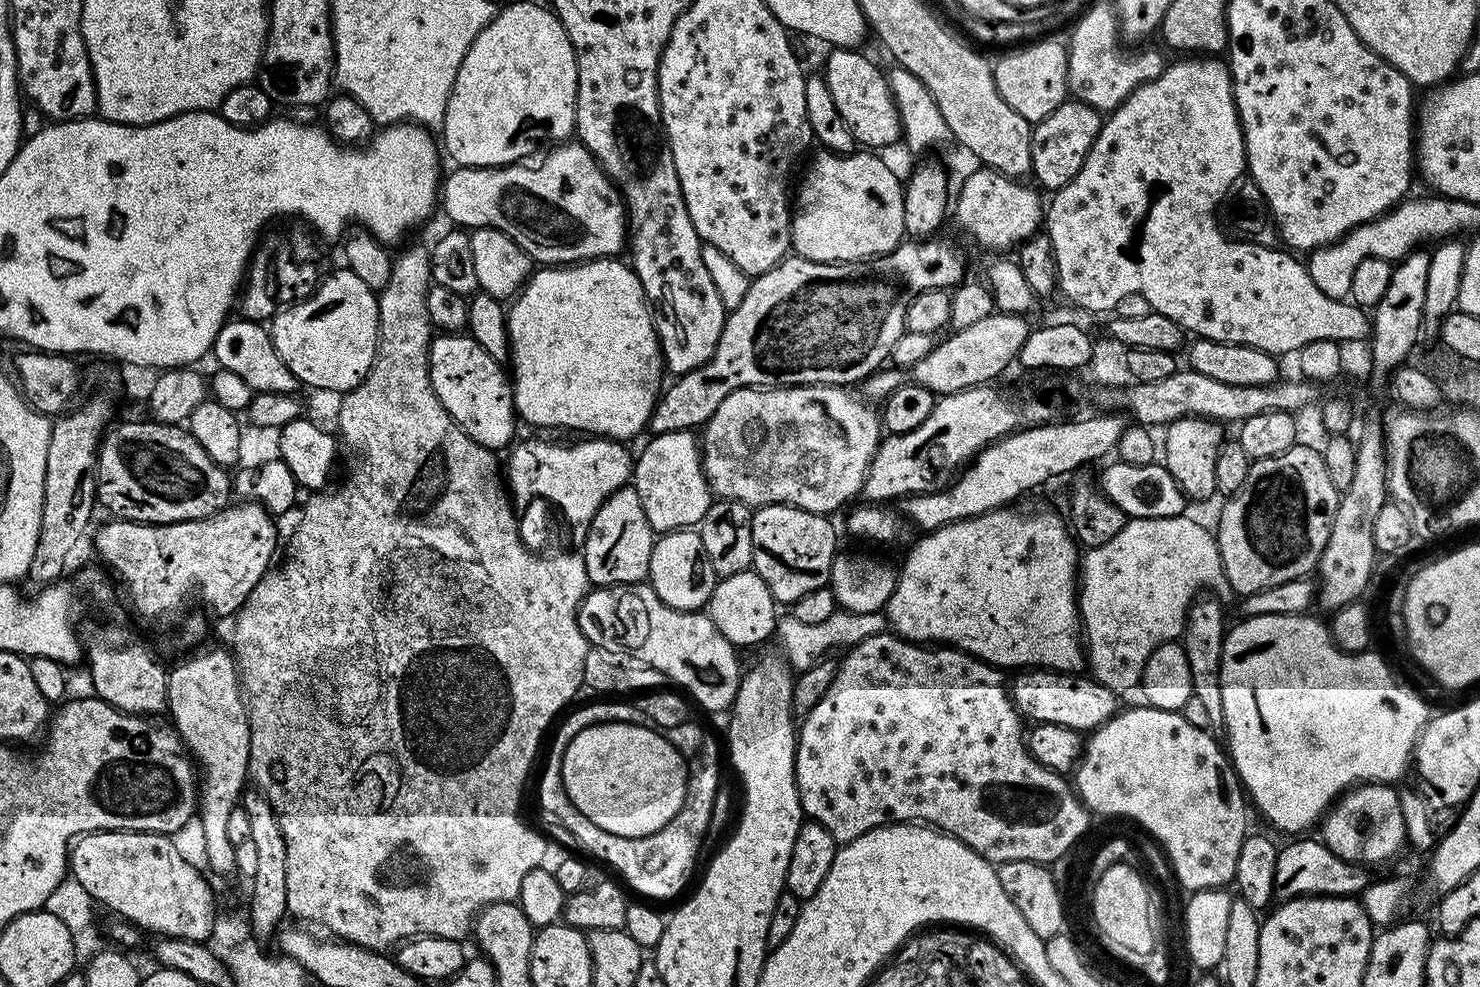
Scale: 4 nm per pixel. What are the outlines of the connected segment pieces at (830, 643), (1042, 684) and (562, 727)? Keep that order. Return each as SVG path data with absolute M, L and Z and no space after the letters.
M838 610L834 614L830 614L830 618L825 618L814 626L808 625L807 622L798 622L798 618L794 618L791 614L785 615L785 620L783 617L777 623L774 636L777 641L780 639L781 650L779 649L779 651L782 653L783 659L797 673L801 673L805 672L815 661L827 657L831 653L828 652L831 648L847 650L866 638L874 638L878 634L888 632L889 628L887 615L883 611L845 612Z
M1029 668L1017 671L1015 676L1016 681L1010 684L1012 702L1021 717L1038 724L1057 724L1081 734L1091 734L1122 708L1118 693L1102 686L1088 674Z
M594 702L586 703L585 708L575 708L573 707L555 725L555 728L557 727L556 733L554 733L555 728L551 733L551 736L553 735L552 745L548 748L548 757L544 760L544 769L540 772L541 806L594 859L601 860L604 864L609 864L621 876L619 879L629 889L632 887L640 895L637 897L647 898L652 902L674 899L687 886L688 879L691 878L692 871L696 868L696 859L700 856L700 847L704 844L704 835L708 832L708 823L712 820L712 811L716 808L716 795L720 792L721 741L719 744L718 741L712 740L712 738L704 739L700 749L691 757L690 763L687 765L688 784L686 786L686 798L682 802L678 814L674 814L674 818L670 818L670 822L666 822L666 826L662 826L662 830L658 830L654 834L646 834L638 838L626 838L618 834L610 834L610 830L602 830L602 826L594 826L594 822L590 822L590 818L586 818L586 814L582 814L578 810L578 806L574 806L574 802L568 800L568 795L562 782L564 751L568 743L583 728L591 728L595 724L596 718L596 705Z

